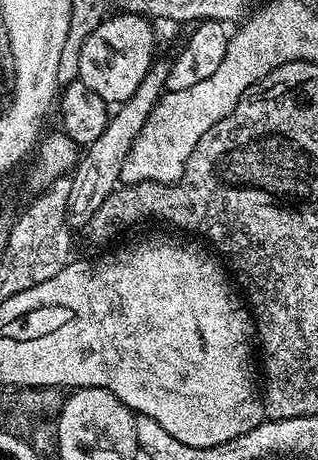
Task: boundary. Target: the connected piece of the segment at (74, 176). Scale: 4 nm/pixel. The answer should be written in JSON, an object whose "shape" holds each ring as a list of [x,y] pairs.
{"shape":[[[158,57],[154,61],[147,76],[139,80],[139,88],[135,88],[129,99],[120,103],[112,111],[107,128],[103,128],[99,140],[84,147],[83,153],[78,157],[77,165],[68,175],[71,180],[71,193],[67,195],[65,223],[70,231],[77,232],[84,228],[87,220],[95,218],[95,211],[99,209],[99,204],[103,204],[103,200],[107,200],[107,196],[111,196],[111,192],[117,189],[121,182],[123,160],[127,158],[127,152],[131,152],[131,144],[135,144],[135,136],[139,136],[143,124],[147,124],[149,113],[155,108],[162,94],[166,93],[169,63],[168,57]]]}

